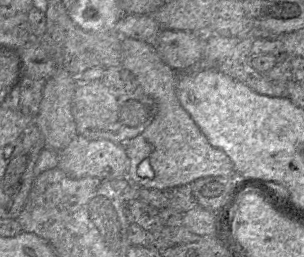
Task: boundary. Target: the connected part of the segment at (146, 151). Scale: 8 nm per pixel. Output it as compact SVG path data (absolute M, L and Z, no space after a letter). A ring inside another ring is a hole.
M122 38L122 65L136 76L140 90L157 103L157 113L153 121L142 133L124 143L129 158L127 179L136 188L167 190L190 185L204 177L234 175L231 159L223 150L209 143L181 105L176 93L179 72L166 64L154 45Z

